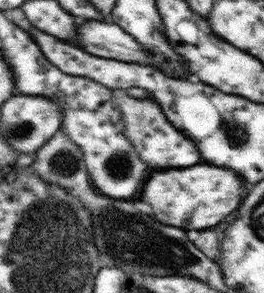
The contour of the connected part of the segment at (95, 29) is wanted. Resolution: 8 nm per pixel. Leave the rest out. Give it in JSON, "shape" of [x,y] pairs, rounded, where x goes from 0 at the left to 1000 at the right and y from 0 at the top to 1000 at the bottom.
{"shape":[[[326,72],[303,85],[295,119],[303,160],[348,188],[583,225],[583,188],[432,78]]]}

